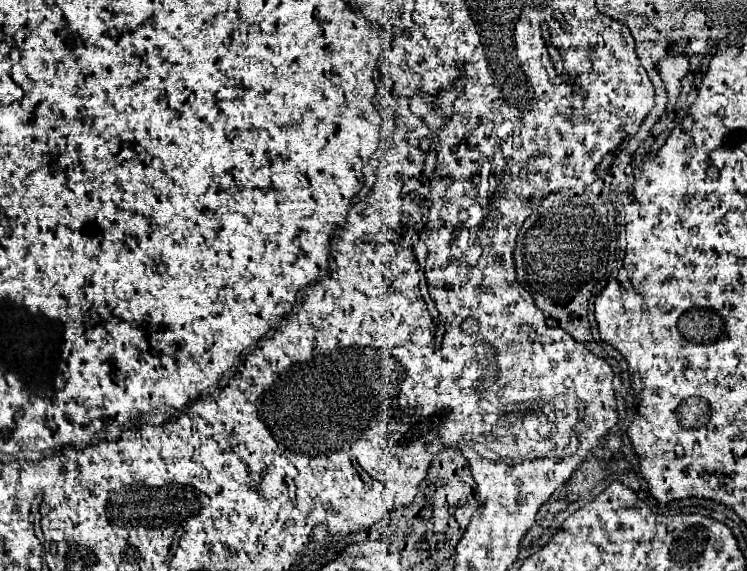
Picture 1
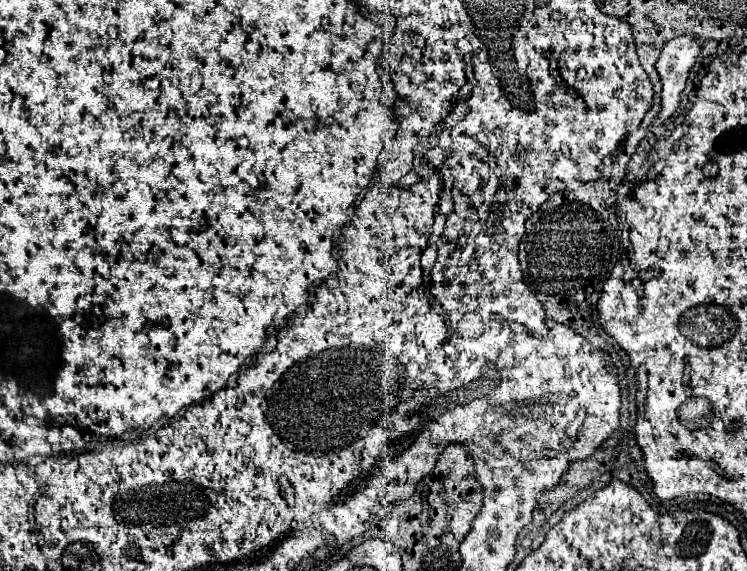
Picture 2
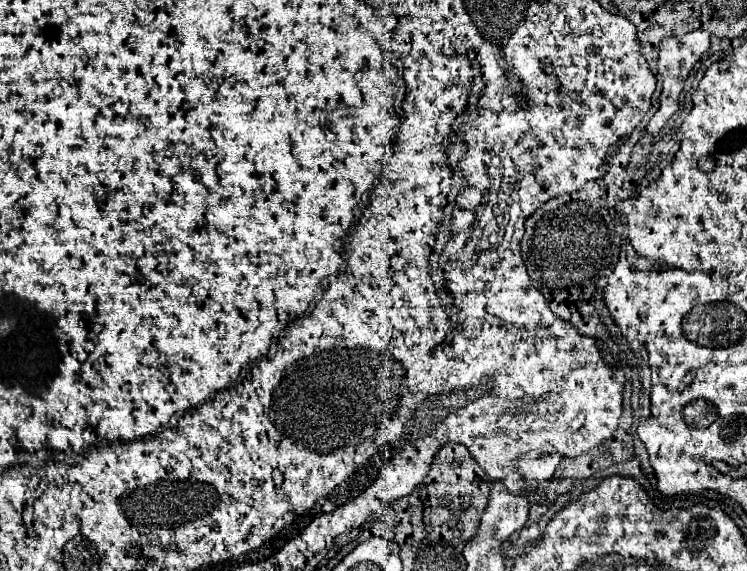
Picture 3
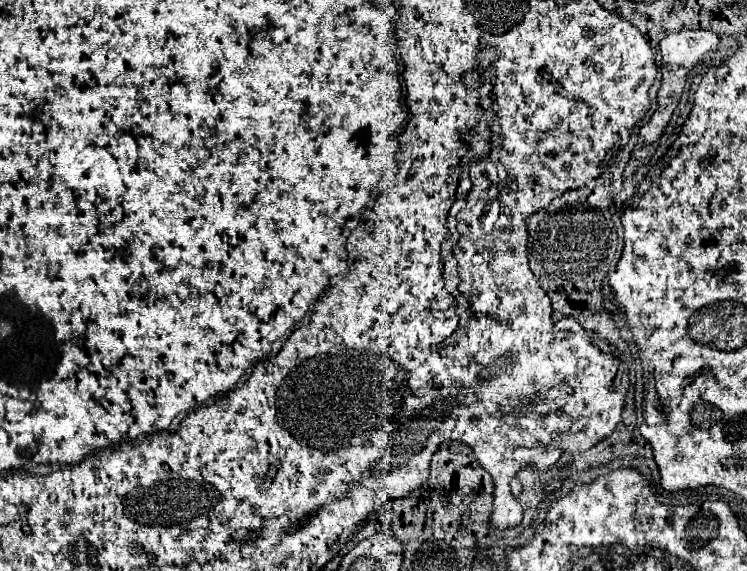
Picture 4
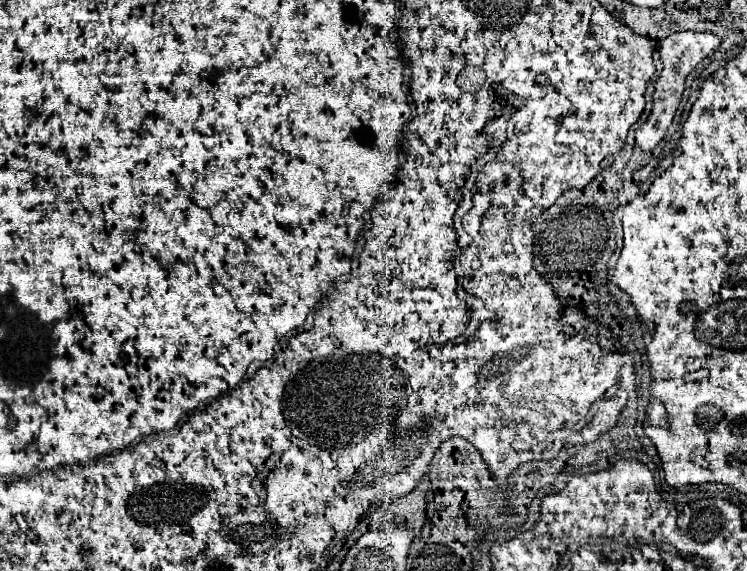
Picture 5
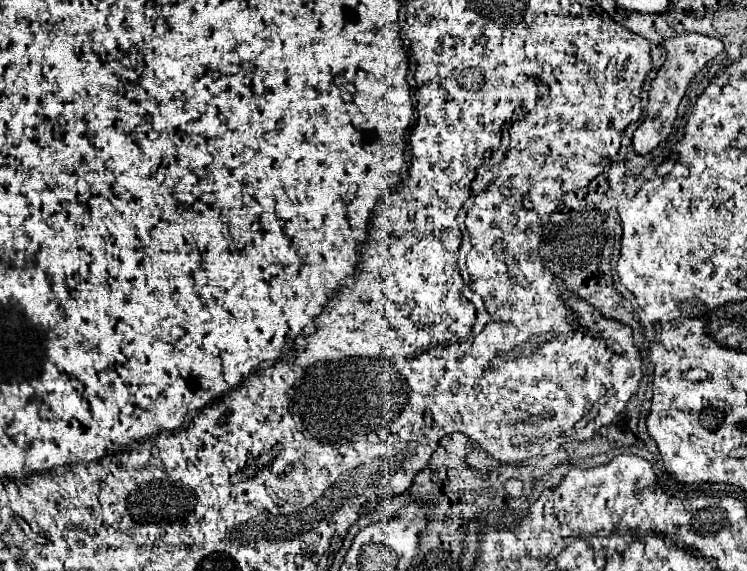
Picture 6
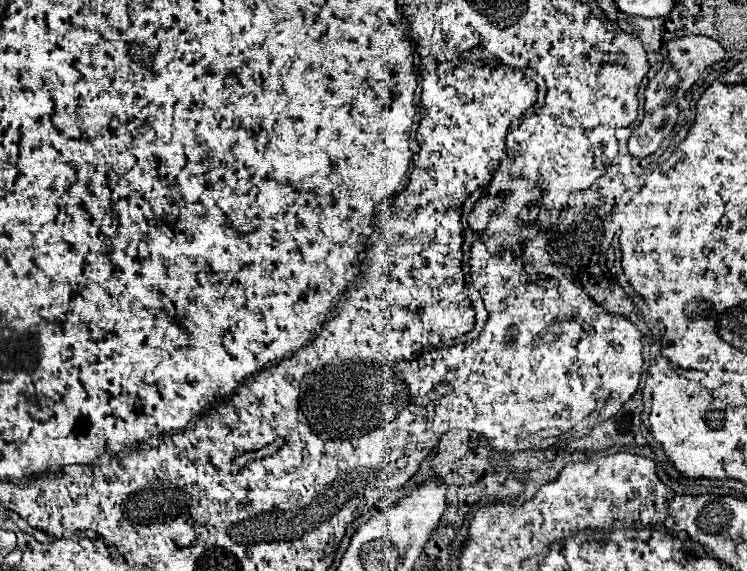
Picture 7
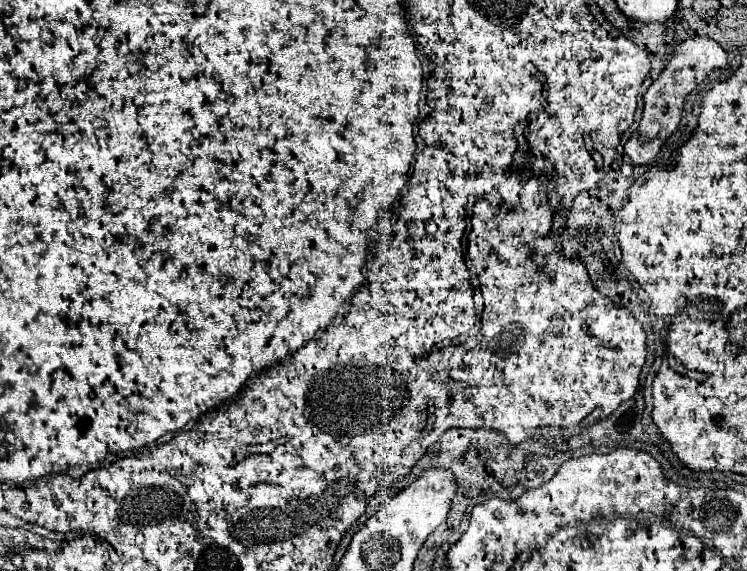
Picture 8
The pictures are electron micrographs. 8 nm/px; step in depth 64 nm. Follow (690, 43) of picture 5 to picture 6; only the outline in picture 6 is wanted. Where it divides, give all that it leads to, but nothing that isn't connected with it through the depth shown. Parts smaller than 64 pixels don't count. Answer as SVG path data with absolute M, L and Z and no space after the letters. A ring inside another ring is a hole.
M704 34L674 36L664 42L664 48L666 48L666 60L664 60L662 68L658 70L656 78L652 80L652 86L648 92L646 120L636 128L634 138L632 138L632 150L636 154L652 152L672 132L672 124L676 120L676 110L678 110L678 104L680 104L686 88L710 60L714 60L718 54L722 54L722 42L718 38L704 36Z

